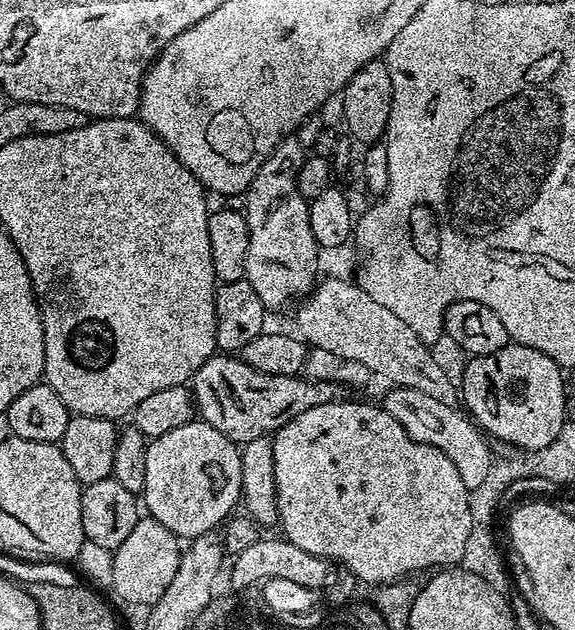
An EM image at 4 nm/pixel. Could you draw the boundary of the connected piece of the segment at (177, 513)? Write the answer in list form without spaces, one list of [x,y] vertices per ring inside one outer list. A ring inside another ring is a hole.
[[[194,418],[186,426],[170,430],[170,434],[148,440],[145,456],[143,507],[149,517],[166,526],[177,538],[195,538],[219,529],[233,515],[232,507],[237,507],[241,499],[240,448],[214,430],[214,426]]]

